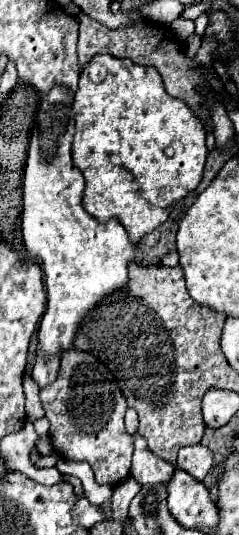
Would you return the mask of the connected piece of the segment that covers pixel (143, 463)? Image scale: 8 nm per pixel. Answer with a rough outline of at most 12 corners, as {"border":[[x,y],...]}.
{"border":[[134,437],[132,477],[140,485],[164,483],[172,465]]}

